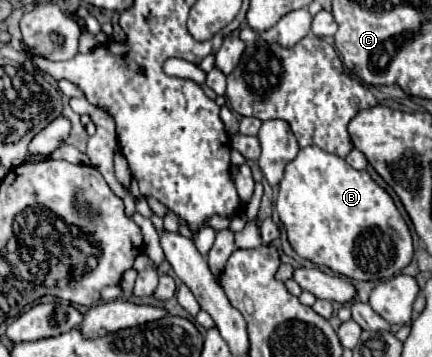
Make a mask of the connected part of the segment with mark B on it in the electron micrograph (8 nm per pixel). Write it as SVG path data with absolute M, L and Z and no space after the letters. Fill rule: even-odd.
M318 146L300 148L298 156L286 164L276 210L286 228L288 242L300 258L306 258L316 266L328 266L332 272L346 278L378 282L396 276L412 260L412 236L390 194L380 188L366 170L354 170L340 156Z

